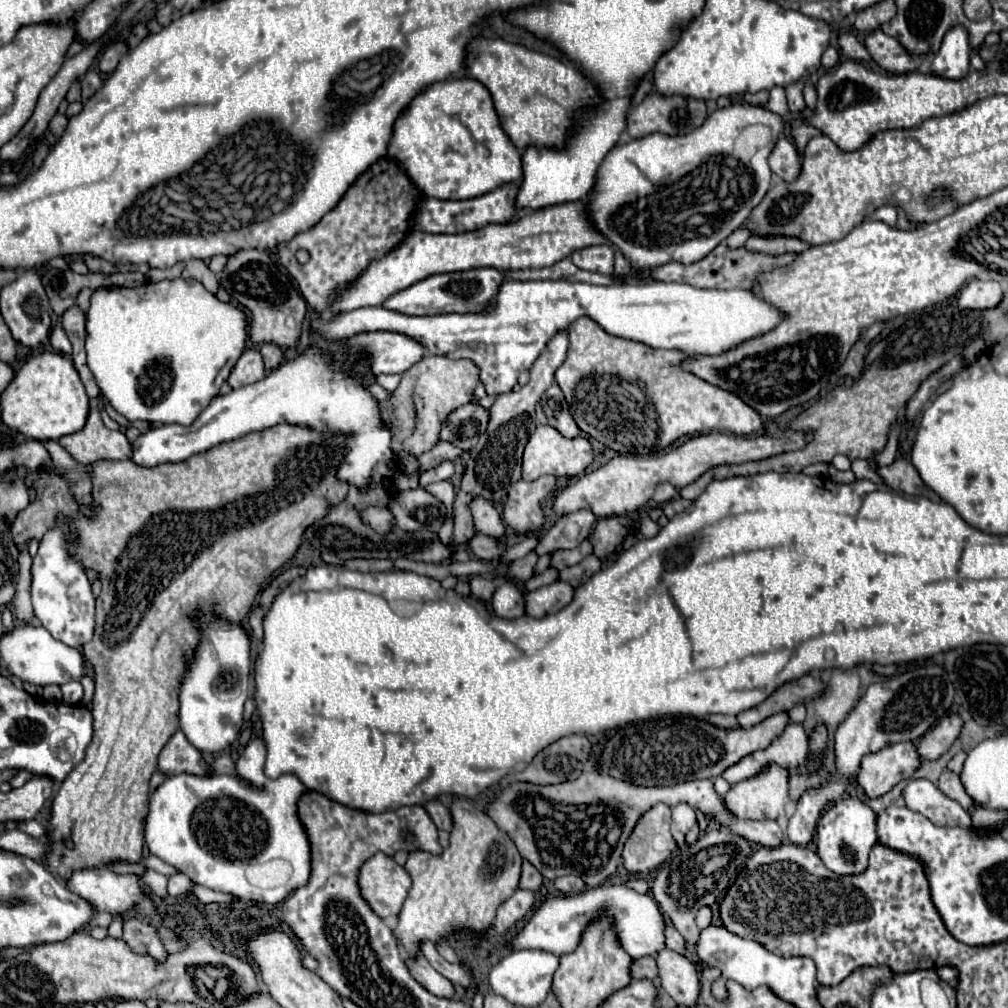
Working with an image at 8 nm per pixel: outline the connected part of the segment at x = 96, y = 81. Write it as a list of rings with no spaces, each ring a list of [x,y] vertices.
[[[89,70],[83,78],[81,78],[81,88],[83,88],[83,102],[85,98],[89,98],[89,94],[95,94],[97,88],[101,88],[101,76],[95,70]]]

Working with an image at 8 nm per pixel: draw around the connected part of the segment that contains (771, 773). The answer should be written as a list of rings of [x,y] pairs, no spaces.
[[[767,764],[767,768],[763,772],[755,774],[753,778],[741,780],[725,796],[725,804],[729,806],[729,810],[733,810],[735,816],[745,818],[745,820],[777,820],[777,818],[783,818],[787,802],[789,802],[789,772],[777,764]]]

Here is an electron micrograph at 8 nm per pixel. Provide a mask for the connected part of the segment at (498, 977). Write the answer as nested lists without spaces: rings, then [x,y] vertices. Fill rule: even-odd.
[[[523,949],[511,952],[491,970],[489,984],[493,994],[507,998],[515,1006],[539,1006],[551,988],[549,976],[553,976],[557,966],[559,966],[559,958],[543,950]]]

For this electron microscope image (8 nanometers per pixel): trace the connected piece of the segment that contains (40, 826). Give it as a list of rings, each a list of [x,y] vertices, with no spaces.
[[[35,818],[35,820],[27,820],[27,822],[21,822],[21,824],[19,824],[19,828],[21,828],[23,832],[31,834],[33,838],[39,838],[39,840],[47,838],[47,834],[49,834],[47,826],[45,826],[39,818]]]

